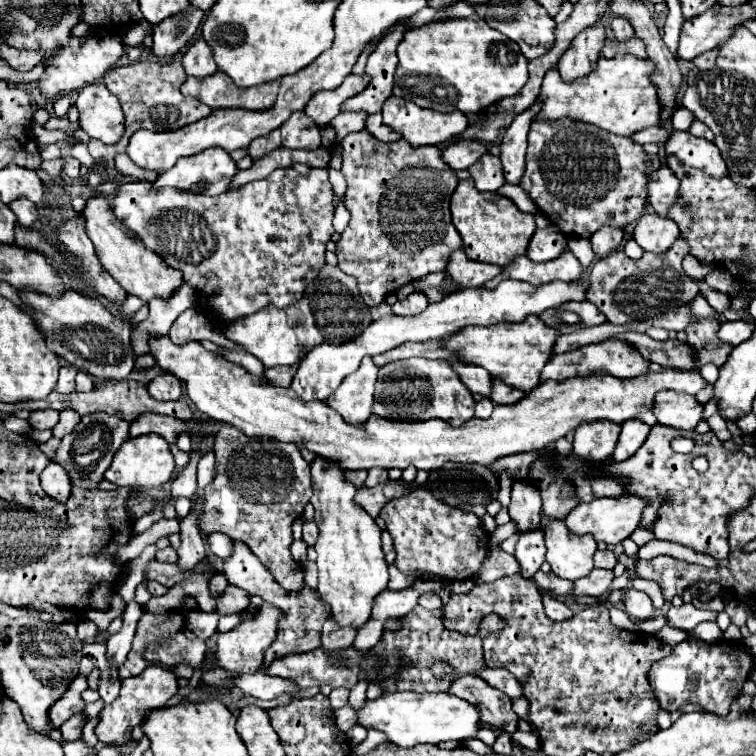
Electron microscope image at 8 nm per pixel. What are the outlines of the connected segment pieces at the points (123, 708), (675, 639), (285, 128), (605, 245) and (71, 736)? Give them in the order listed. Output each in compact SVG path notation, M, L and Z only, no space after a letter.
M146 667L140 675L136 677L128 677L128 679L122 679L122 687L120 687L120 695L110 703L106 705L102 711L100 711L100 721L94 729L98 741L102 741L104 745L114 745L114 747L122 747L124 743L130 741L130 731L132 727L136 727L140 723L140 713L144 711L150 711L150 709L156 709L156 707L164 707L168 699L172 699L174 695L178 693L178 677L164 669L164 667Z
M664 625L660 631L654 633L654 637L656 637L658 641L674 647L674 645L680 643L684 637L688 637L688 633L686 633L686 631L680 631L680 629L674 629L674 627L670 627L670 625Z
M296 111L288 121L280 125L282 145L288 149L318 149L320 147L320 129L304 111Z
M600 227L600 231L596 231L590 237L590 241L592 241L592 249L594 249L596 257L610 255L612 251L616 251L624 243L624 229L620 229L620 227Z
M77 713L73 715L66 723L60 727L63 742L73 742L82 736L82 728L86 723L85 713Z

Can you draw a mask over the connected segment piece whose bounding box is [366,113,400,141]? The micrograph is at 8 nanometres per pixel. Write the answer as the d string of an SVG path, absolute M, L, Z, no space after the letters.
M380 113L368 115L368 119L366 119L366 131L372 133L372 135L374 135L376 139L380 139L380 141L398 141L398 139L400 139L400 135L398 135L396 131L392 131L390 127L384 125Z

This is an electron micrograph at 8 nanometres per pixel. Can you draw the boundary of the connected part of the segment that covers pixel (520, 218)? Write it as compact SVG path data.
M462 179L458 183L450 199L450 211L452 211L452 223L464 241L464 253L474 261L506 267L516 255L526 253L530 237L536 231L532 215L522 213L504 195L494 193L490 199L488 195L476 191L472 179Z

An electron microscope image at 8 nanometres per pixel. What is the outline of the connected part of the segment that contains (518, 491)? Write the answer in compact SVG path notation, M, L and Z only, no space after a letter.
M516 479L512 483L512 503L508 513L520 531L528 531L540 525L540 489L532 483L532 479Z

